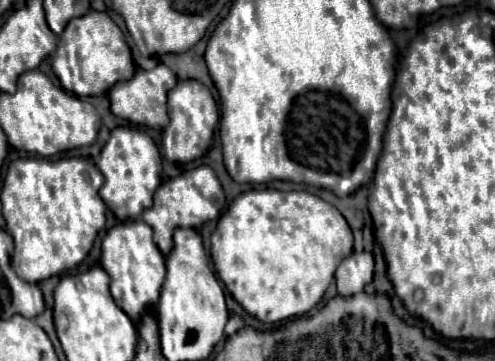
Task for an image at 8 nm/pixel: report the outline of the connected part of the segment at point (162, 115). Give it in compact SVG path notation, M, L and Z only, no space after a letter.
M159 64L151 72L137 70L137 74L129 82L117 82L117 86L113 86L113 90L109 92L111 112L133 124L141 124L141 126L149 126L149 128L165 128L169 124L165 84L169 84L169 82L177 82L177 76L171 70L167 70L165 64Z

